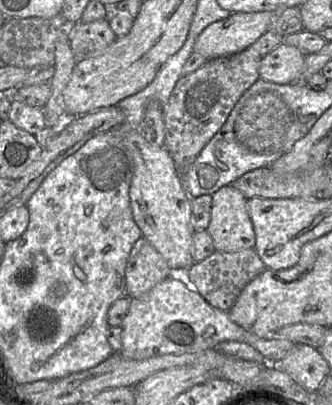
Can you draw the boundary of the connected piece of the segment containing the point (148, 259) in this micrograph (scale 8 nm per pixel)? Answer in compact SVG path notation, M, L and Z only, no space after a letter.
M141 236L132 246L125 268L125 295L146 294L173 271L153 245Z

